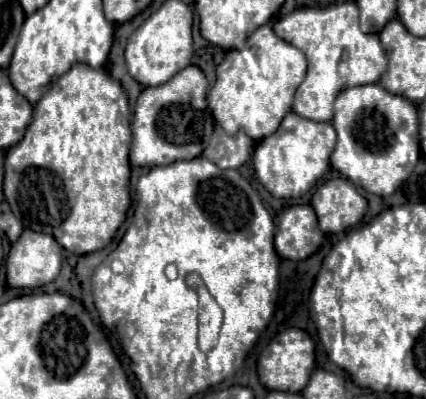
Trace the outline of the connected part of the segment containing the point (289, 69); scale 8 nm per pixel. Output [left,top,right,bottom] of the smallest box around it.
[208,24,306,140]

